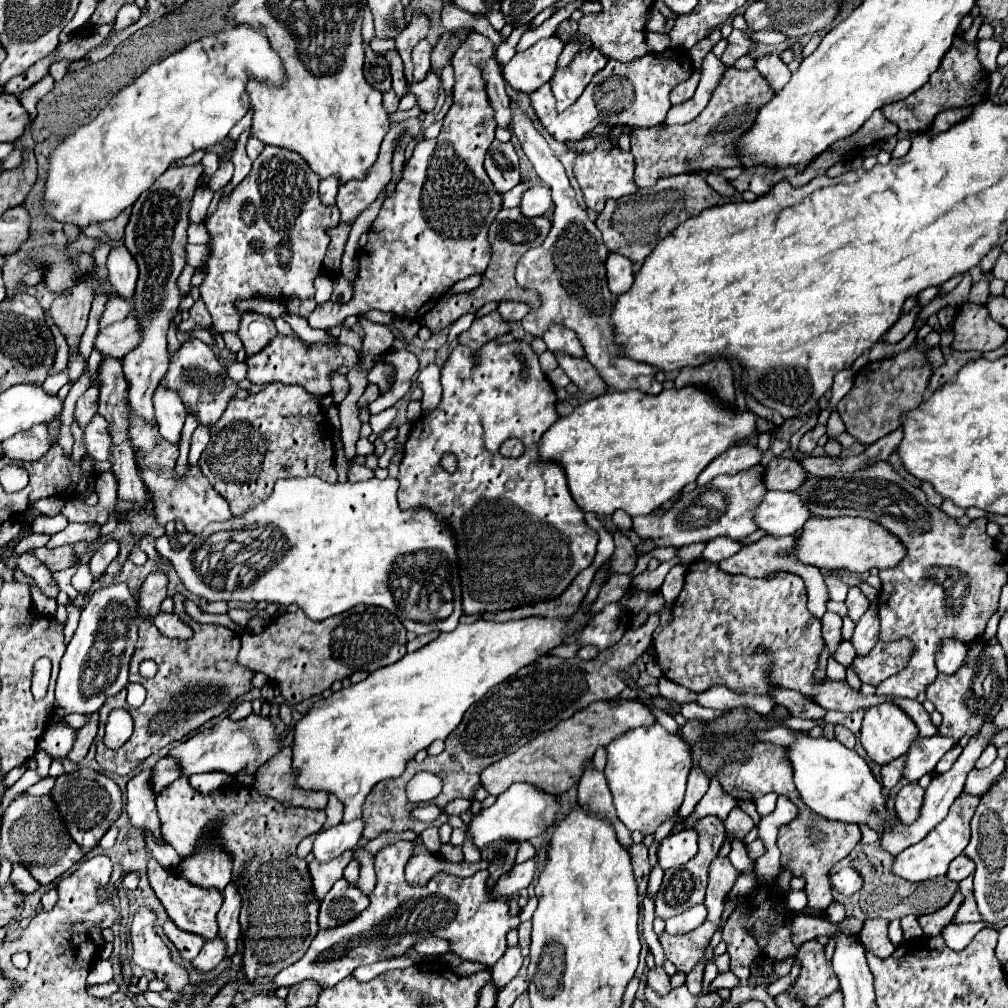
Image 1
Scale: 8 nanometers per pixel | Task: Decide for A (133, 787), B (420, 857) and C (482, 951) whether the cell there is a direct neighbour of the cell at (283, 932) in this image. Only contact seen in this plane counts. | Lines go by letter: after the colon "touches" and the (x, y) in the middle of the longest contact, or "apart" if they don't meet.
A: touches (159, 818)
B: apart
C: touches (299, 959)

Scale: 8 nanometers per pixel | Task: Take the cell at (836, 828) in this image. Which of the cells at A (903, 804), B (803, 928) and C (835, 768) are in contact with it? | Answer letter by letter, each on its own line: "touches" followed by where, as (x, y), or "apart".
A: apart
B: touches (811, 915)
C: touches (827, 818)

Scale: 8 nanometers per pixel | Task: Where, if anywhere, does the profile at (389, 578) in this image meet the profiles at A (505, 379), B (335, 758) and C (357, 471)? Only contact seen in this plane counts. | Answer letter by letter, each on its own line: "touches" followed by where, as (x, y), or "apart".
A: touches (450, 531)
B: touches (452, 630)
C: touches (360, 480)

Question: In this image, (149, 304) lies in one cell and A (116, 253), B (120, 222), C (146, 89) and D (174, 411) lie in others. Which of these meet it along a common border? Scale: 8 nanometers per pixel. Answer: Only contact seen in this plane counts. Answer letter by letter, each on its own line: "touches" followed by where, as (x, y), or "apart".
A: touches (137, 268)
B: touches (127, 223)
C: touches (152, 184)
D: touches (152, 401)

